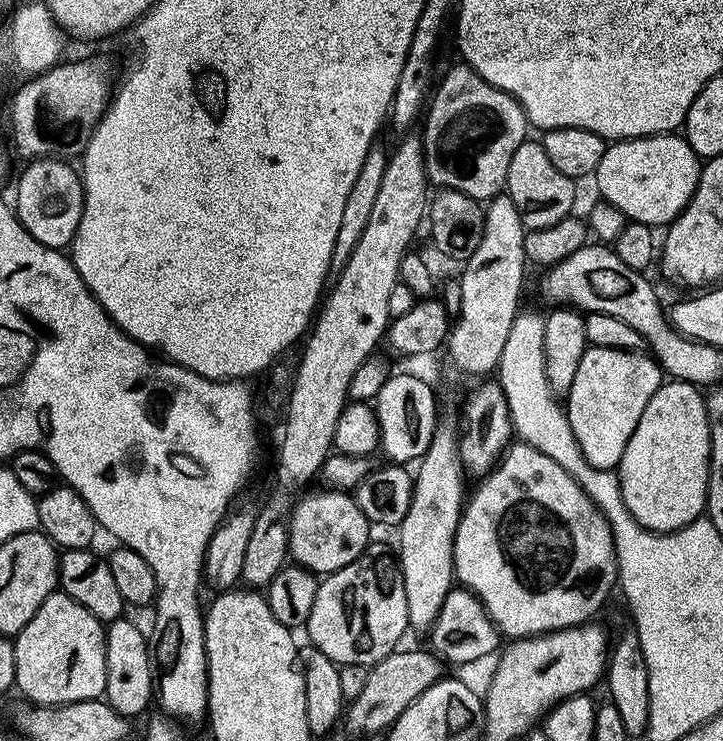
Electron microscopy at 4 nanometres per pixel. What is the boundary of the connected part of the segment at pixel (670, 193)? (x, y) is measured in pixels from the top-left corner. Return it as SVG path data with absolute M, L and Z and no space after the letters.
M683 135L633 136L630 140L617 140L605 147L602 162L598 162L594 173L594 181L596 180L597 190L604 195L603 203L616 208L629 221L649 226L667 226L690 202L700 180L701 167L701 161Z

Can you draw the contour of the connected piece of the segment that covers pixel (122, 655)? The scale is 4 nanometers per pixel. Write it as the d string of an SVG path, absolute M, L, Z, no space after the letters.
M129 618L111 621L104 634L106 646L106 686L103 699L125 718L133 718L139 712L149 711L148 703L154 700L154 669L149 656L149 641L145 633Z

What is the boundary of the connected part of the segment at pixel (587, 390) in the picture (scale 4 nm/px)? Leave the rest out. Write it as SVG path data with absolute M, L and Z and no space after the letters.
M591 346L585 349L566 397L566 415L580 453L590 466L615 469L619 465L626 442L634 434L642 410L646 410L646 402L650 402L661 383L660 365L643 351Z

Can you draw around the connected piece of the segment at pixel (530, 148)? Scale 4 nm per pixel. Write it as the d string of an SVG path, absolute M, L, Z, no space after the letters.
M525 142L520 145L510 162L506 195L514 202L514 210L518 210L525 229L545 228L573 215L576 184L577 181L573 177L562 174L550 162L541 143Z

